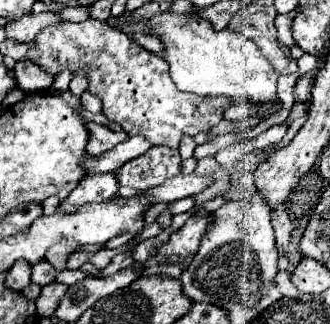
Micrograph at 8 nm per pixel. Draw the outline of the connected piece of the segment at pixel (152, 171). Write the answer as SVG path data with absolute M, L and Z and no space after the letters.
M152 147L142 157L130 159L124 167L116 171L120 185L132 189L146 189L164 183L170 177L182 173L182 157L178 149Z

